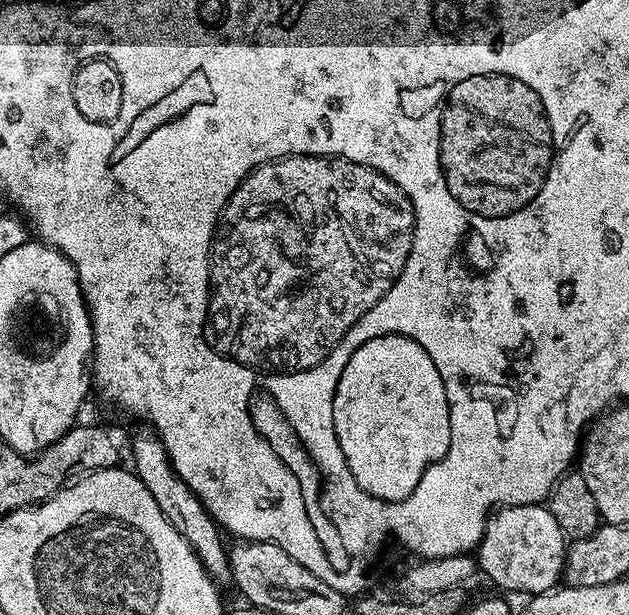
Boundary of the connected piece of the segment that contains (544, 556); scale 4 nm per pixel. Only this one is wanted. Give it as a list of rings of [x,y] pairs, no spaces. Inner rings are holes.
[[[546,504],[508,505],[500,508],[488,520],[487,530],[477,546],[477,560],[482,576],[487,576],[499,589],[512,589],[515,593],[527,593],[526,595],[548,593],[560,584],[564,576],[567,545],[561,527]]]

